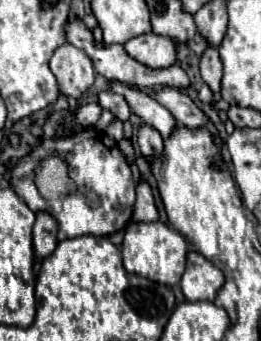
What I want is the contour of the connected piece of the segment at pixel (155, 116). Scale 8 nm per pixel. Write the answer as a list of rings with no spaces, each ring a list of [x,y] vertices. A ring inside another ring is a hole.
[[[113,82],[111,84],[111,90],[125,96],[131,110],[141,116],[147,124],[151,124],[153,128],[157,128],[161,132],[161,136],[169,136],[173,126],[177,124],[175,118],[171,116],[171,112],[167,108],[163,108],[157,100],[153,100],[149,94],[141,92],[141,90],[133,90],[131,86],[127,84],[119,84],[119,82]]]

